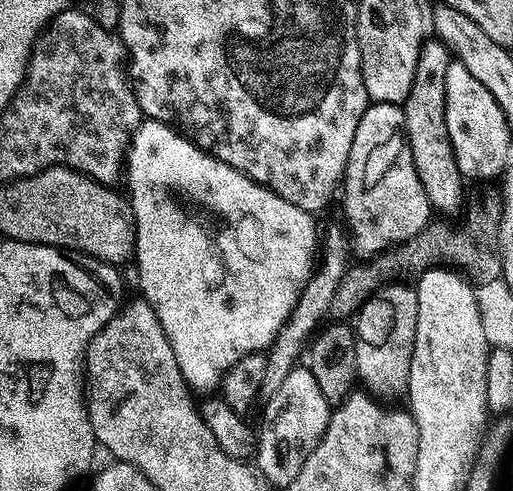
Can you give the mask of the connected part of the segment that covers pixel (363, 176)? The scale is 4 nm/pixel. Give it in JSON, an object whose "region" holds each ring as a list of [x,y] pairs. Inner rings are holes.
{"region":[[[370,103],[363,118],[359,118],[355,142],[351,142],[351,154],[345,167],[343,191],[339,196],[339,204],[341,200],[341,208],[345,211],[345,224],[349,227],[347,244],[354,257],[377,256],[388,248],[407,242],[407,238],[415,238],[415,234],[431,222],[429,199],[423,190],[423,182],[419,182],[419,174],[415,174],[415,162],[404,131],[405,110],[400,104]]]}

